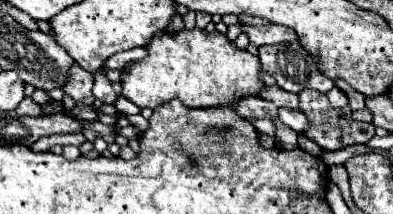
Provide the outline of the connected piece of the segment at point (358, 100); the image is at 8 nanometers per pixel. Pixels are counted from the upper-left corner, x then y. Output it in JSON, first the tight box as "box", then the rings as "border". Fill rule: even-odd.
{"box":[336,80,366,110],"border":[[[336,80],[336,86],[338,86],[346,96],[348,96],[352,110],[362,110],[362,108],[366,106],[366,104],[364,104],[366,96],[364,96],[364,94],[360,94],[360,92],[356,92],[348,82],[344,82],[344,80]]]}

